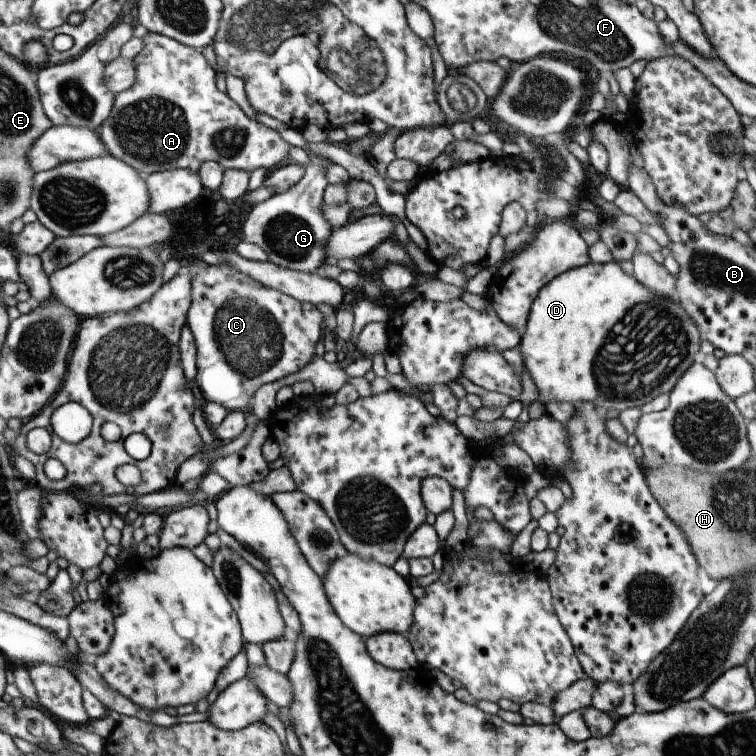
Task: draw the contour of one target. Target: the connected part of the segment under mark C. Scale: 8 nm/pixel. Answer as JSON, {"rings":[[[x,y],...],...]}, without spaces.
{"rings":[[[219,257],[216,266],[194,258],[184,271],[191,279],[191,306],[186,326],[194,336],[197,349],[195,380],[204,403],[214,402],[226,411],[248,413],[257,388],[294,374],[312,362],[316,343],[322,334],[323,314],[316,305],[298,301],[278,290],[263,286],[249,275],[235,270],[226,257]]]}

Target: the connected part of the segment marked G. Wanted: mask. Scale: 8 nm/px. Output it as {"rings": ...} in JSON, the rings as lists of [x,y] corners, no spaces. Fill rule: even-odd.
{"rings":[[[256,113],[256,120],[278,132],[282,139],[289,140],[294,146],[304,149],[311,158],[311,164],[304,167],[305,174],[295,186],[253,206],[244,221],[244,241],[260,246],[266,252],[267,261],[281,268],[298,273],[316,273],[322,263],[327,262],[326,242],[333,234],[333,229],[322,212],[323,195],[329,186],[322,165],[332,162],[309,152],[308,142],[303,139],[302,132],[288,127],[284,122],[262,113]]]}

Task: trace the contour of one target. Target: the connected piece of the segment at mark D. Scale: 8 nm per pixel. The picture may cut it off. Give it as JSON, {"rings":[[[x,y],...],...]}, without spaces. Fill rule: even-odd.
{"rings":[[[592,263],[571,269],[547,283],[532,304],[526,331],[521,334],[520,350],[526,368],[546,404],[551,401],[580,404],[592,402],[604,411],[641,407],[658,394],[670,394],[679,379],[702,356],[701,335],[694,320],[674,298],[650,292],[618,263]],[[650,314],[658,324],[650,330]]]}

